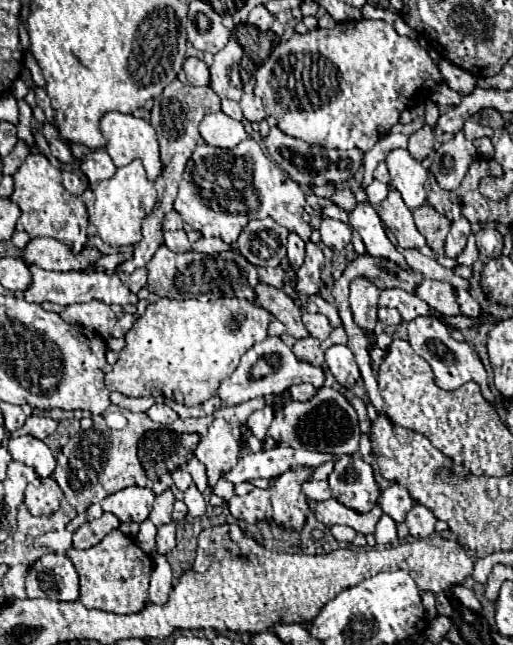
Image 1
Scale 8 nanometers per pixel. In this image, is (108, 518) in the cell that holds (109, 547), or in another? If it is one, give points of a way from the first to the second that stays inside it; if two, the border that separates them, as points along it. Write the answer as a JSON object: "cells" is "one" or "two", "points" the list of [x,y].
{"cells":"two","points":[[73,548],[83,550],[94,547],[99,541],[103,540],[105,535],[108,535],[113,529],[119,528]]}

